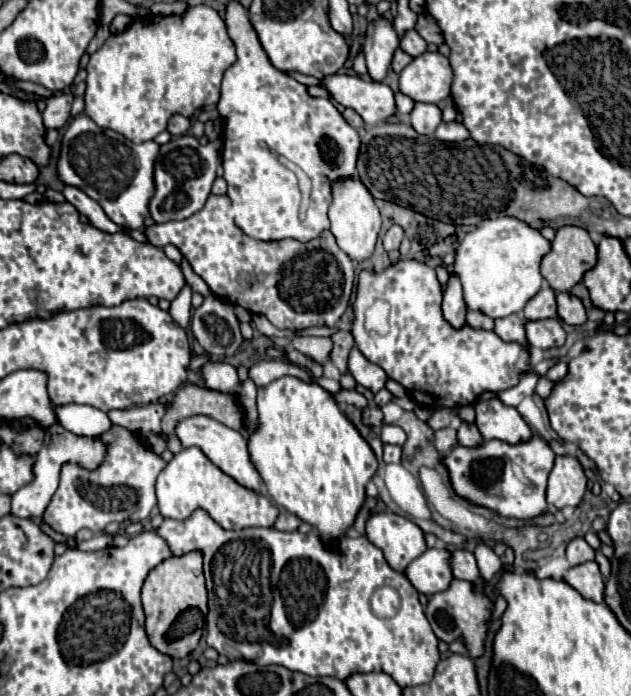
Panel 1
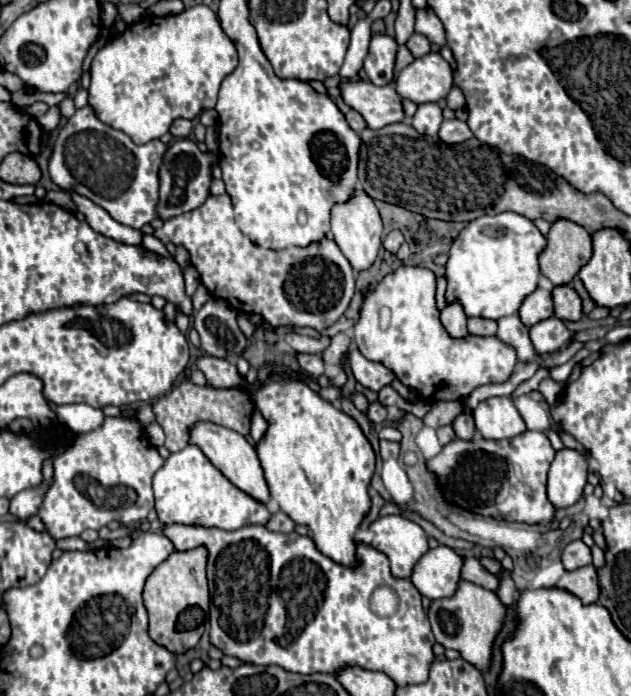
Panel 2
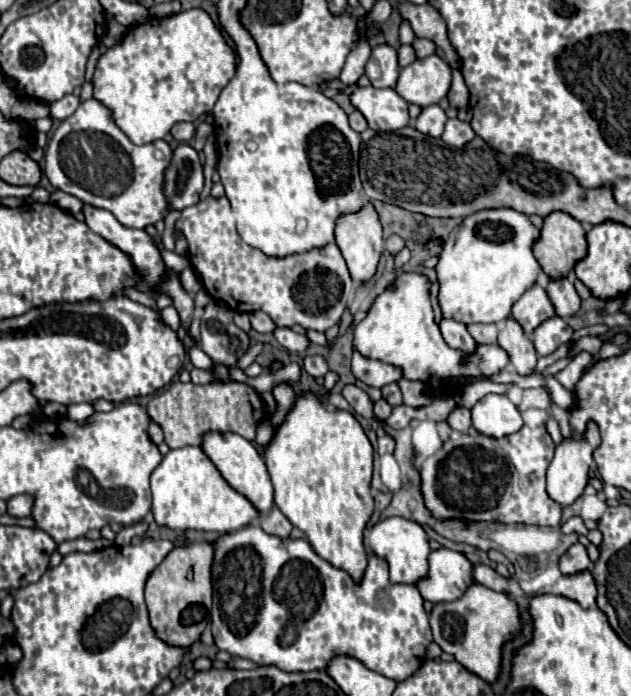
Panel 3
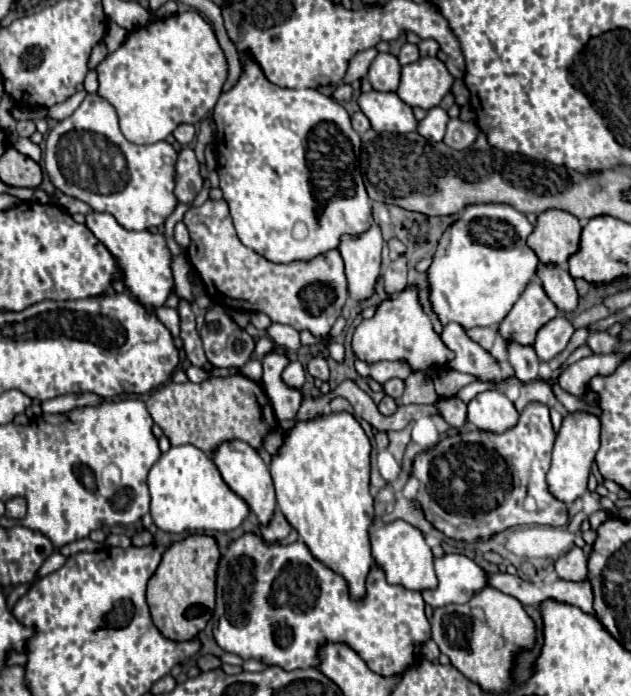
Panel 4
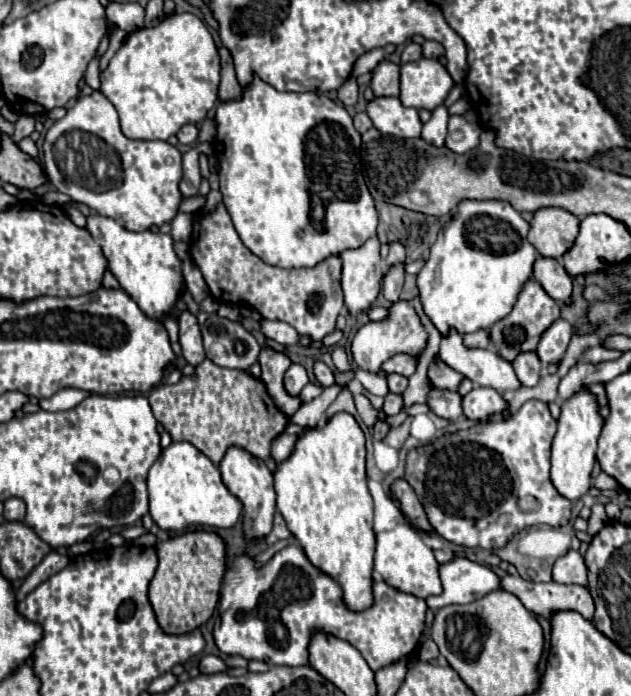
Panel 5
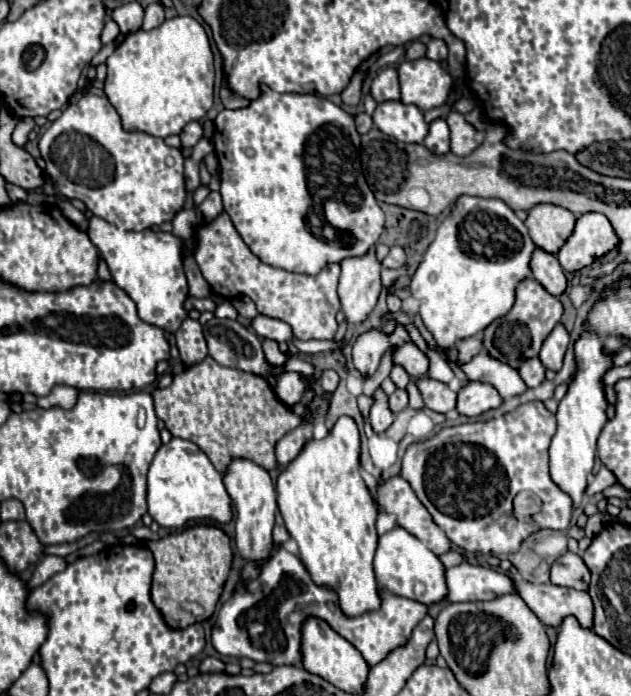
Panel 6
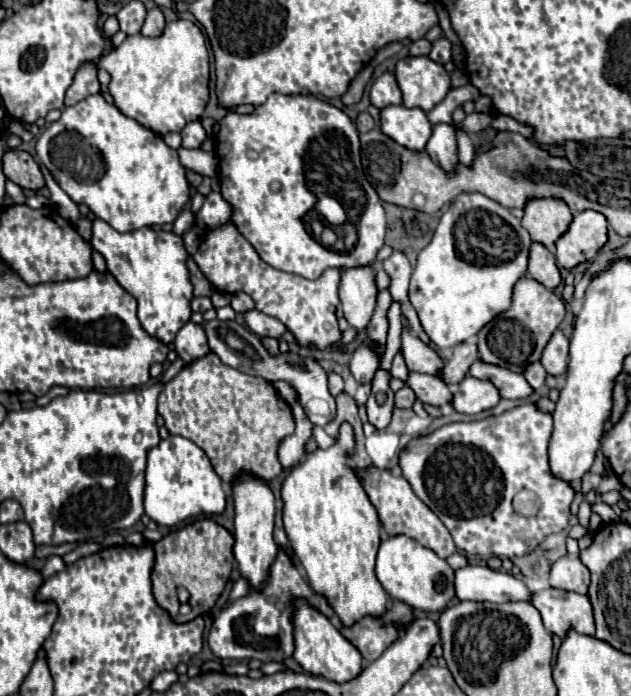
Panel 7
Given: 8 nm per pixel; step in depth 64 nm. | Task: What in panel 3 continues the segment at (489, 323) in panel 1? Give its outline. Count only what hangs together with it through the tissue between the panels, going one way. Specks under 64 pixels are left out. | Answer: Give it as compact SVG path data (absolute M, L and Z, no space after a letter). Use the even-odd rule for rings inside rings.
M470 324L468 332L480 344L494 344L496 334L498 334L498 326L496 324Z

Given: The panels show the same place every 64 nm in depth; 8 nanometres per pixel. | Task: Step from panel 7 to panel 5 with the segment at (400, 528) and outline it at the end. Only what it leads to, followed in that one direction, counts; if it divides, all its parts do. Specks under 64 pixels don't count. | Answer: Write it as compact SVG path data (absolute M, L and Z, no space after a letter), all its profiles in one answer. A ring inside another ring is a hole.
M396 480L394 486L392 486L392 490L394 490L394 494L396 494L398 502L400 502L400 510L410 518L410 522L412 522L416 528L424 530L424 532L432 530L432 526L430 526L430 522L428 522L428 518L426 518L426 512L424 512L424 508L422 508L420 500L416 498L414 490L410 488L410 484L408 484L406 480Z

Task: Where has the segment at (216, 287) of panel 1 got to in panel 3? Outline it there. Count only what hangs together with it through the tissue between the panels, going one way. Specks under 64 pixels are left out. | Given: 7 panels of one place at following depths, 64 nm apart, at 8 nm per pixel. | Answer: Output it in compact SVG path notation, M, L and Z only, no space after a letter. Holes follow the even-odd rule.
M208 196L206 200L198 202L196 206L190 206L182 210L180 218L174 224L174 238L184 236L188 242L188 258L190 264L198 270L202 276L202 284L208 290L208 294L214 300L224 302L230 310L234 312L256 312L262 310L266 312L276 326L302 326L302 328L312 328L318 332L326 332L332 328L342 312L346 310L348 298L354 290L354 282L348 276L348 266L344 264L344 256L340 256L340 248L332 242L326 244L324 248L312 248L312 252L296 252L286 258L274 258L268 256L248 244L240 238L236 232L236 222L232 216L232 208L228 204L228 198L214 198Z

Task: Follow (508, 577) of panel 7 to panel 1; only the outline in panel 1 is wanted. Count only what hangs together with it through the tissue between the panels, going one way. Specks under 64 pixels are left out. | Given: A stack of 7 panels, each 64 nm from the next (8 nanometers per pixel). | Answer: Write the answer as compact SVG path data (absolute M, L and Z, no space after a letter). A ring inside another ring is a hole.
M428 548L422 556L412 560L412 564L408 564L404 574L420 594L432 596L442 592L452 580L448 556L450 552L446 548Z

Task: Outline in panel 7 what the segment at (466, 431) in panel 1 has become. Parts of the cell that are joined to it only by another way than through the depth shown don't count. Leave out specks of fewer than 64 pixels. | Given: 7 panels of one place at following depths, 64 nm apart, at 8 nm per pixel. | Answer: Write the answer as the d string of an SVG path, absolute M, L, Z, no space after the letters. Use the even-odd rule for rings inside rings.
M410 372L406 384L412 386L416 396L424 404L430 404L430 406L436 406L436 408L440 408L444 404L452 404L452 392L450 392L448 384L444 384L444 380L438 378L438 376Z

